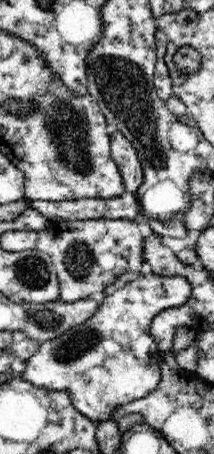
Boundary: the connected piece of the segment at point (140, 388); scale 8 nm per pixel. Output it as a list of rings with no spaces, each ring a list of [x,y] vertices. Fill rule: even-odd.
[[[153,272],[140,274],[135,281],[106,293],[104,301],[90,320],[72,327],[56,339],[41,343],[38,352],[25,361],[26,369],[22,372],[22,379],[50,391],[67,391],[74,408],[95,423],[111,419],[116,407],[146,397],[157,388],[164,353],[152,338],[151,323],[162,311],[188,303],[191,295],[192,285],[186,277],[160,276]]]

